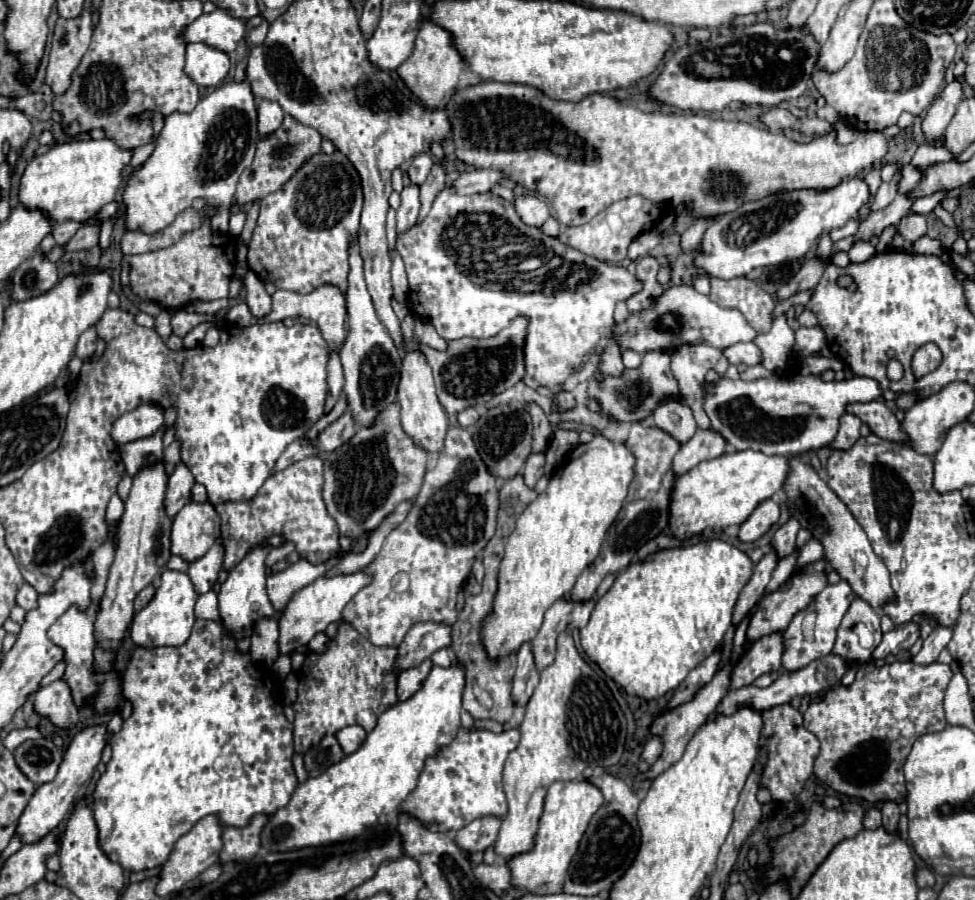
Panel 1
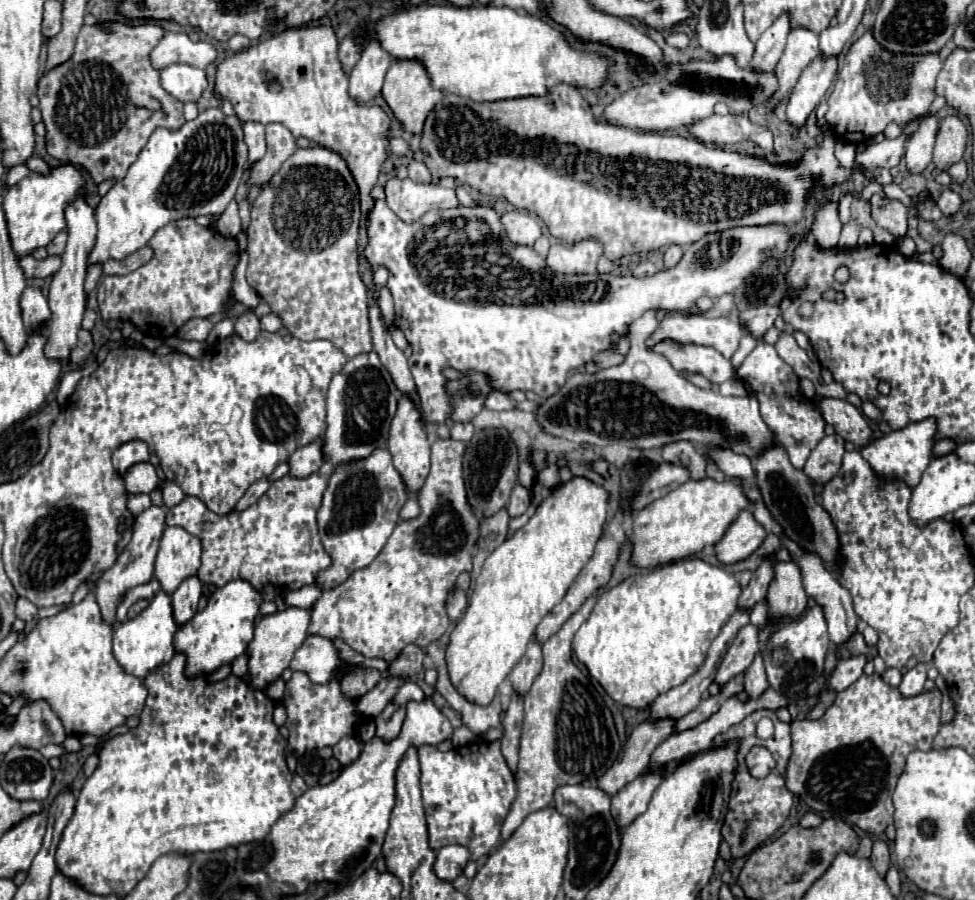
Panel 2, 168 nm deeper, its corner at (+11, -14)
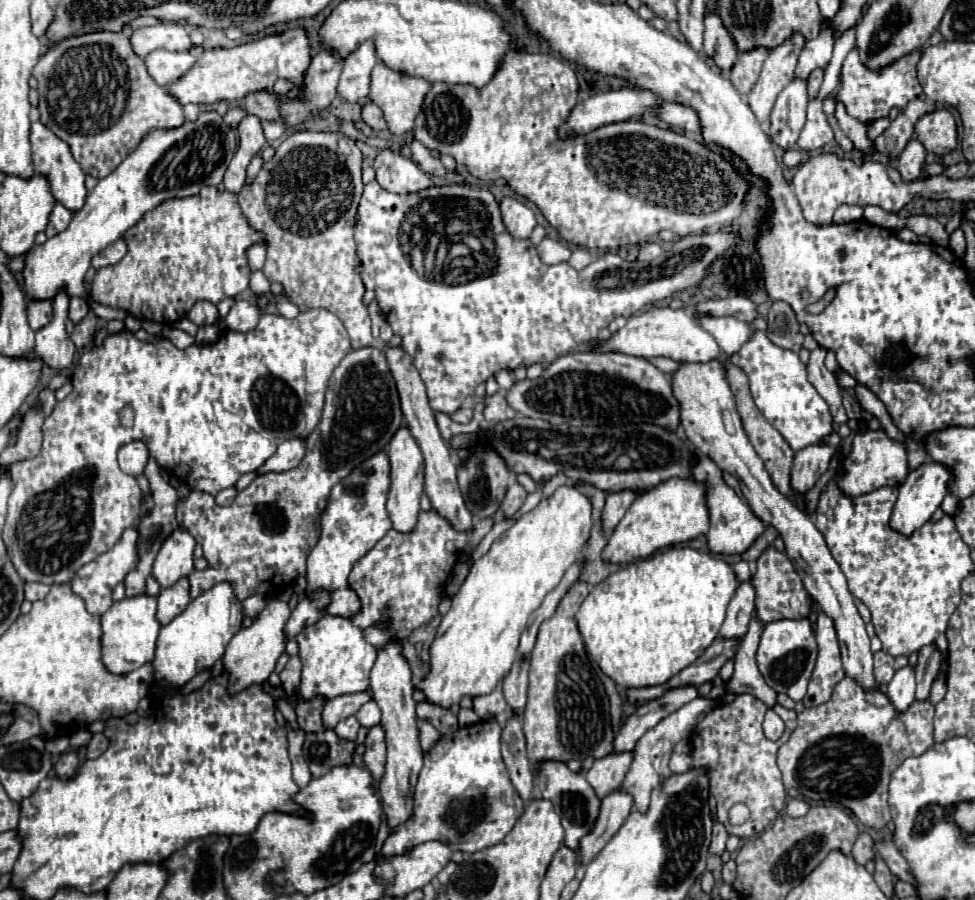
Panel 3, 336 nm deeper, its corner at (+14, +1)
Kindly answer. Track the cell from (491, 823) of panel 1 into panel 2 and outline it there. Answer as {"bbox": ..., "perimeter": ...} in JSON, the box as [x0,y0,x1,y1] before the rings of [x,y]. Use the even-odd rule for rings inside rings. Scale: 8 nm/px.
{"bbox":[434,844,470,882],"perimeter":[[[452,844],[452,846],[444,846],[436,852],[436,862],[434,862],[434,872],[440,880],[444,882],[452,882],[456,876],[462,874],[466,862],[470,860],[470,852],[460,846],[460,844]]]}

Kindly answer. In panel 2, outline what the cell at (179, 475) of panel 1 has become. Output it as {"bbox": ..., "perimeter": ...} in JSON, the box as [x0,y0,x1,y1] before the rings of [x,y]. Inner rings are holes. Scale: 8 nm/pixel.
{"bbox":[92,506,166,626],"perimeter":[[[150,506],[148,510],[144,510],[142,514],[138,514],[136,524],[134,524],[134,530],[132,530],[132,540],[126,544],[126,548],[122,550],[122,554],[118,556],[118,560],[114,562],[114,566],[110,570],[106,570],[96,580],[92,592],[94,592],[96,602],[100,606],[104,624],[108,624],[108,626],[114,626],[116,624],[116,606],[118,606],[118,600],[124,596],[124,592],[128,588],[138,586],[138,584],[148,584],[152,580],[152,574],[154,574],[154,558],[156,558],[158,544],[160,544],[164,526],[166,526],[164,520],[166,520],[166,508],[164,506]]]}

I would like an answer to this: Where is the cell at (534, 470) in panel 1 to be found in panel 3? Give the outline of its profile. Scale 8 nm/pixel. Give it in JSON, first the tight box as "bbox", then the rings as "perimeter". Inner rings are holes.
{"bbox":[501,481,527,517],"perimeter":[[[515,481],[515,483],[507,489],[505,501],[501,501],[501,509],[505,511],[505,515],[507,515],[507,517],[513,515],[513,513],[523,505],[525,497],[527,497],[527,491],[525,491],[525,489]]]}

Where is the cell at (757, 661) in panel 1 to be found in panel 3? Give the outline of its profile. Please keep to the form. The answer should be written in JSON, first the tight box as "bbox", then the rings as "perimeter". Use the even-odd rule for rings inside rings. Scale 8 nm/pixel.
{"bbox":[623,697,713,811],"perimeter":[[[697,697],[689,703],[685,703],[681,709],[677,709],[675,713],[671,713],[669,717],[661,719],[653,729],[649,729],[635,745],[635,759],[631,763],[631,769],[627,771],[627,777],[623,781],[623,789],[627,793],[633,795],[635,799],[635,807],[639,811],[647,811],[649,807],[649,795],[651,795],[651,789],[659,785],[659,779],[661,777],[669,777],[671,771],[669,771],[669,757],[671,757],[671,751],[673,751],[673,745],[685,737],[691,735],[691,731],[695,729],[695,725],[713,709],[713,701],[707,699],[707,697]]]}

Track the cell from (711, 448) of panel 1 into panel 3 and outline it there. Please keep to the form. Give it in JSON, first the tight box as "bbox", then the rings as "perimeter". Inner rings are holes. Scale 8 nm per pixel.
{"bbox":[603,489,639,535],"perimeter":[[[623,489],[623,491],[607,495],[607,503],[603,509],[603,533],[605,535],[609,535],[617,527],[617,523],[623,519],[625,511],[629,509],[629,505],[635,501],[637,495],[639,493],[633,489]]]}

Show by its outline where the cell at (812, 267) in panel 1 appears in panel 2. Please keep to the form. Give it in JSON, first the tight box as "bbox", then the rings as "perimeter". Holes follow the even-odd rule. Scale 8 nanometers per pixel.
{"bbox":[738,306,780,338],"perimeter":[[[760,306],[760,308],[750,308],[750,310],[742,310],[738,314],[738,324],[754,338],[762,338],[766,334],[766,330],[770,330],[774,326],[774,320],[778,318],[780,310],[778,306]]]}

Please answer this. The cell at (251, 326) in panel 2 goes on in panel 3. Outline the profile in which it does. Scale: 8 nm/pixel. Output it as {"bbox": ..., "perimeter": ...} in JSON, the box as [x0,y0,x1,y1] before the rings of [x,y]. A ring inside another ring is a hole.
{"bbox":[221,301,261,331],"perimeter":[[[237,301],[229,315],[223,319],[221,327],[223,329],[231,329],[231,331],[249,331],[257,327],[257,321],[261,317],[261,309],[249,301]]]}

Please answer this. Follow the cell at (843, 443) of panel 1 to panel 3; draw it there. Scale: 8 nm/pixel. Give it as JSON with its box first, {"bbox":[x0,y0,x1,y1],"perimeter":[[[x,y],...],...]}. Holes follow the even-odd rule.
{"bbox":[791,431,841,495],"perimeter":[[[833,431],[821,439],[821,443],[809,445],[795,453],[791,469],[791,485],[799,495],[805,495],[815,481],[829,469],[829,463],[839,447],[841,437]]]}

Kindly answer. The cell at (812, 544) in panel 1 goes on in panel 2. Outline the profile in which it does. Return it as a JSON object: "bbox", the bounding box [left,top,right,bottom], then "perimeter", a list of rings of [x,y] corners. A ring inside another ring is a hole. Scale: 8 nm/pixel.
{"bbox":[766,560,808,624],"perimeter":[[[792,560],[774,564],[774,580],[768,586],[766,604],[770,624],[784,618],[796,620],[804,612],[808,596],[800,580],[800,568],[796,568]]]}

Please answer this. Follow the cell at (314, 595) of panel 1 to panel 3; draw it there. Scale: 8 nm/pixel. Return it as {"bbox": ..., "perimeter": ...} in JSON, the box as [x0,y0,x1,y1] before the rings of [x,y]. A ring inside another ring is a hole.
{"bbox":[223,599,291,693],"perimeter":[[[273,599],[255,619],[249,627],[243,627],[227,645],[227,651],[223,655],[223,667],[229,673],[229,691],[237,693],[249,685],[265,683],[267,677],[273,673],[277,659],[285,651],[287,635],[285,635],[285,623],[291,617],[291,609],[285,601]]]}

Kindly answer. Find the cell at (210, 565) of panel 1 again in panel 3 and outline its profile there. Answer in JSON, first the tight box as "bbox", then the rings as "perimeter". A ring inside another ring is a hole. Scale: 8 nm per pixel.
{"bbox":[157,577,191,625],"perimeter":[[[183,577],[175,585],[161,589],[159,593],[159,607],[157,607],[157,619],[161,625],[167,625],[171,619],[175,619],[191,601],[189,597],[189,581]]]}

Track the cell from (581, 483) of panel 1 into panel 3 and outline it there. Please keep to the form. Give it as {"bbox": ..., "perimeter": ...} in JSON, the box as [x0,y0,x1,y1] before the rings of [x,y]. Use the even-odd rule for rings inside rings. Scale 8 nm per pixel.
{"bbox":[415,485,593,709],"perimeter":[[[563,485],[551,497],[541,499],[533,511],[525,513],[511,529],[497,537],[491,549],[471,565],[471,573],[453,597],[451,609],[441,619],[435,641],[429,649],[431,671],[425,679],[415,683],[425,693],[429,703],[449,709],[465,695],[487,695],[509,673],[513,661],[517,659],[519,637],[529,615],[543,603],[545,595],[559,585],[563,573],[579,559],[581,549],[587,545],[591,533],[591,511],[593,505],[589,497],[585,497],[573,485]]]}

